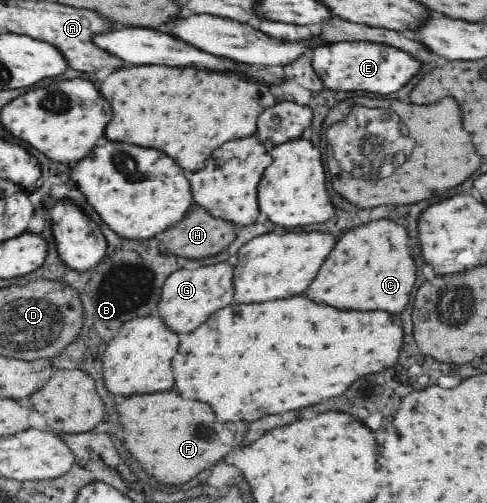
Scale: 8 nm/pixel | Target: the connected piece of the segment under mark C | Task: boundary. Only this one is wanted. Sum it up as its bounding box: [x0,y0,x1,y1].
[305,220,415,314]

